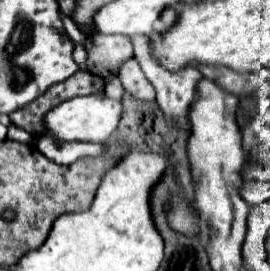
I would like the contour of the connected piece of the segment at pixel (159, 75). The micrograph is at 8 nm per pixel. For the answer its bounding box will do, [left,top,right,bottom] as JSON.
[130,34,202,128]

